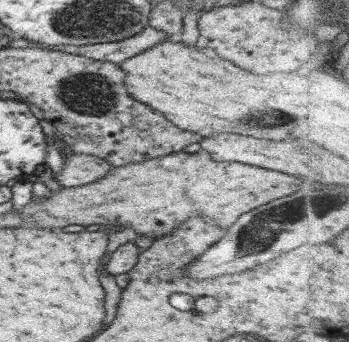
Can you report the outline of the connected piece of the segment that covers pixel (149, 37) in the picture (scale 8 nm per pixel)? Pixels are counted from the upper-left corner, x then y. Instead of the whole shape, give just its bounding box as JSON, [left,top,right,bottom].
[59,27,173,65]

